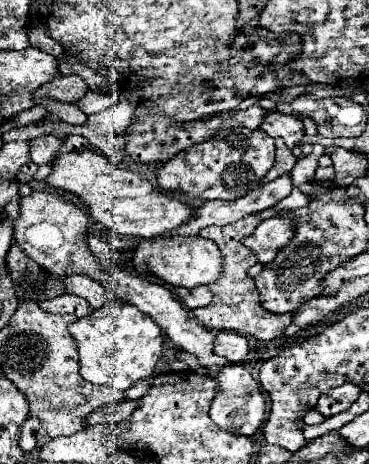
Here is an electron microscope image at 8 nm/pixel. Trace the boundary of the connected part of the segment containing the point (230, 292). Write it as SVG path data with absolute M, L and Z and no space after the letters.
M242 218L242 220L234 222L234 224L226 224L226 226L208 226L208 228L200 230L200 236L210 238L210 240L216 242L220 252L224 254L224 272L222 272L220 280L216 280L210 286L210 292L212 292L214 300L204 308L196 308L194 318L200 320L200 324L206 326L206 328L250 334L250 336L254 336L258 340L272 340L276 336L282 336L286 326L292 322L292 314L276 316L276 314L264 310L260 300L258 300L258 290L256 290L254 280L250 276L246 276L246 270L250 266L258 264L256 254L242 244L242 240L248 236L246 218Z

